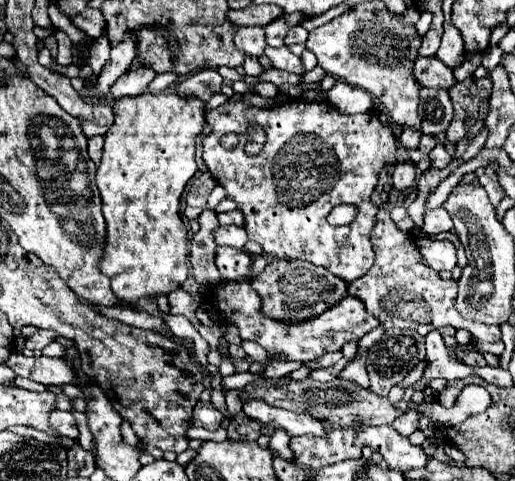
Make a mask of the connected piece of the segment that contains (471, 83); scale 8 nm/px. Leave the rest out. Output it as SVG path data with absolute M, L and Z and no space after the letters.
M467 77L465 81L451 87L449 95L453 101L455 117L447 129L447 139L457 143L469 133L469 129L477 121L479 103L491 95L491 81L487 77L485 79Z

